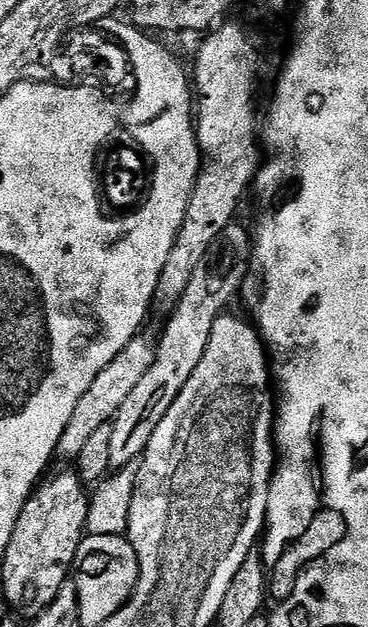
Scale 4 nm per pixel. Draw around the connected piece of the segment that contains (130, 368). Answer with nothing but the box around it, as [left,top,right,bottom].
[56,334,156,462]

